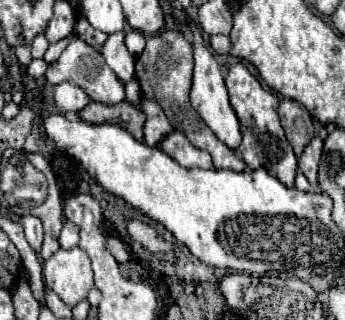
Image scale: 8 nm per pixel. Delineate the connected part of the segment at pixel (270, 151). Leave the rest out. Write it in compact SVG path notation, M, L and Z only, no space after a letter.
M241 62L233 64L227 70L225 86L227 86L227 92L229 92L231 108L235 110L237 118L239 118L241 134L243 134L243 142L237 148L237 154L245 160L245 164L251 170L265 168L267 172L271 172L271 176L275 176L277 180L287 184L287 188L291 188L293 180L295 180L295 174L297 174L297 160L295 160L291 144L285 138L279 116L277 116L279 100L269 90L265 90L261 86L261 82Z

